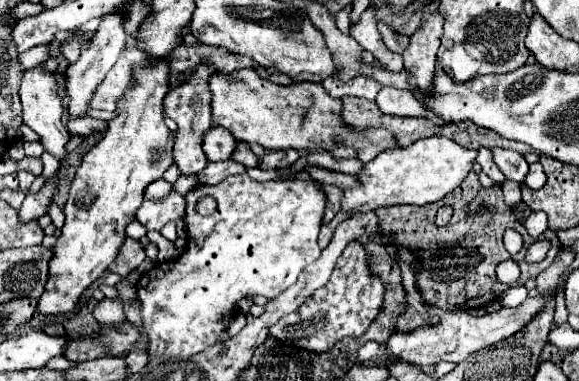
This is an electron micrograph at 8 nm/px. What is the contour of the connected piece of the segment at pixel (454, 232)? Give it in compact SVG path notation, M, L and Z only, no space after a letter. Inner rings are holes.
M469 172L469 176L465 178L465 182L461 182L461 186L449 194L449 198L443 198L441 202L433 202L429 206L385 206L385 208L377 208L375 214L379 216L379 224L381 224L381 234L383 236L395 236L395 242L399 246L409 248L411 252L415 252L417 258L423 260L423 270L421 274L417 274L417 288L423 296L423 300L427 304L439 306L443 310L449 308L481 308L487 302L497 300L507 286L501 284L495 276L495 268L499 262L507 260L509 254L503 248L503 234L507 228L515 228L517 232L521 232L523 236L523 250L515 256L511 256L519 266L521 266L521 278L517 280L519 286L525 284L527 278L535 278L537 274L541 274L545 268L549 268L561 248L561 242L557 238L557 234L553 230L545 230L543 238L547 238L551 242L551 250L547 252L547 258L543 262L535 264L525 264L523 256L525 256L525 248L535 242L535 238L531 238L525 230L525 226L515 218L515 210L509 208L503 202L503 194L501 194L501 186L493 186L493 188L483 188L479 184L479 178L475 172ZM481 196L485 202L485 208L471 220L465 220L465 212L467 212L467 204L475 198ZM441 206L453 206L453 218L445 228L437 228L433 224L435 212Z

